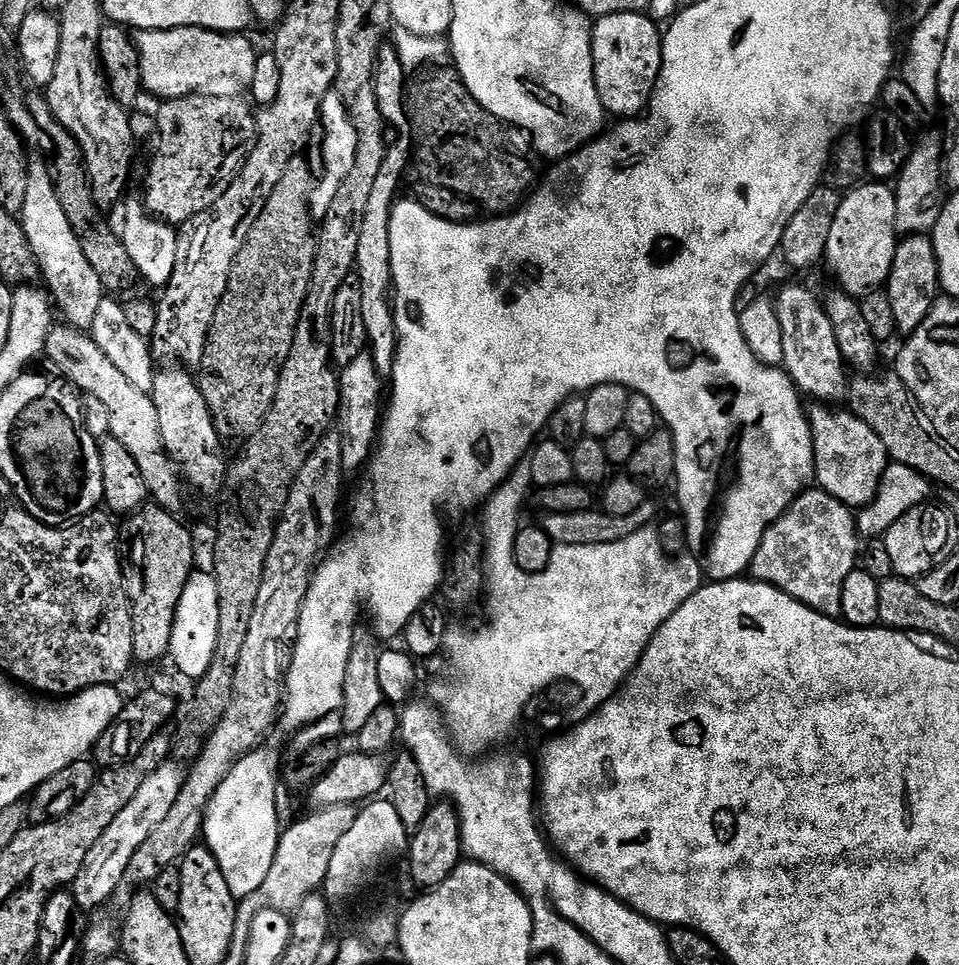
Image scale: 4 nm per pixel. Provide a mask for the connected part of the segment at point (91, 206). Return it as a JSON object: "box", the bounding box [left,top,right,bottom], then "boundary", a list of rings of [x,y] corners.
{"box":[27,92,138,294],"boundary":[[[34,92],[30,98],[27,97],[27,106],[31,111],[31,116],[35,120],[35,124],[39,126],[41,133],[48,136],[51,146],[54,148],[54,156],[47,161],[48,173],[52,179],[54,190],[58,194],[58,202],[62,202],[62,210],[66,210],[66,219],[70,222],[70,230],[74,230],[74,238],[78,238],[78,242],[82,242],[82,254],[86,254],[86,262],[90,262],[90,266],[94,266],[94,274],[98,274],[98,278],[102,282],[105,293],[120,294],[116,292],[124,292],[127,288],[132,288],[138,284],[138,273],[134,262],[130,262],[130,254],[126,254],[126,246],[123,244],[121,237],[104,221],[100,206],[92,197],[92,188],[88,185],[88,175],[84,172],[84,158],[77,146],[76,139],[72,135],[65,133],[65,130],[59,123],[55,121],[55,116],[50,110],[49,102],[45,95]]]}

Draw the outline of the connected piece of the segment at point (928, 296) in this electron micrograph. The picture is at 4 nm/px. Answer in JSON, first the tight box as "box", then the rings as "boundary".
{"box":[886,235,941,334],"boundary":[[[905,235],[897,243],[886,291],[890,298],[890,310],[894,310],[892,322],[897,333],[911,334],[918,330],[918,326],[922,326],[925,318],[932,313],[941,291],[940,271],[931,235]]]}

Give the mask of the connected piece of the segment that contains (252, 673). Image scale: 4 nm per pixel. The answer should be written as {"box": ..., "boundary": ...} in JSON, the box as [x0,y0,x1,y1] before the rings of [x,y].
{"box":[110,435,346,914],"boundary":[[[339,435],[323,436],[302,466],[298,478],[292,484],[284,514],[276,526],[274,542],[270,546],[270,554],[266,558],[266,570],[262,578],[262,587],[258,590],[258,602],[254,602],[254,615],[250,618],[250,630],[246,633],[246,643],[242,646],[242,655],[238,658],[238,666],[234,670],[234,690],[230,694],[230,706],[226,706],[226,714],[218,722],[211,736],[204,741],[200,755],[191,761],[187,769],[184,785],[178,794],[178,802],[174,802],[166,814],[166,819],[155,828],[154,834],[134,850],[134,858],[130,858],[130,866],[126,866],[126,874],[112,895],[110,908],[117,914],[123,913],[130,906],[132,897],[137,890],[150,886],[162,874],[162,870],[179,865],[185,854],[197,847],[204,831],[204,816],[208,812],[208,804],[214,798],[218,786],[230,774],[230,770],[246,754],[255,752],[265,743],[264,740],[278,724],[282,716],[282,705],[286,691],[288,671],[292,665],[292,655],[296,649],[298,626],[304,599],[308,588],[312,585],[312,576],[320,565],[322,557],[333,547],[337,539],[336,527],[340,524],[340,487],[344,484],[346,469],[342,462],[342,446]]]}

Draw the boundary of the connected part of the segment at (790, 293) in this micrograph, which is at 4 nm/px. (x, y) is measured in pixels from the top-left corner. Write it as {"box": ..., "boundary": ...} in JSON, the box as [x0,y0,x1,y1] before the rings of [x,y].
{"box":[774,284,850,406],"boundary":[[[788,284],[774,296],[774,303],[778,326],[782,328],[782,367],[795,384],[797,392],[807,399],[809,396],[809,401],[823,402],[829,406],[835,405],[835,400],[843,401],[848,394],[850,378],[842,350],[838,350],[838,338],[834,338],[834,326],[826,314],[821,297],[800,284]]]}

